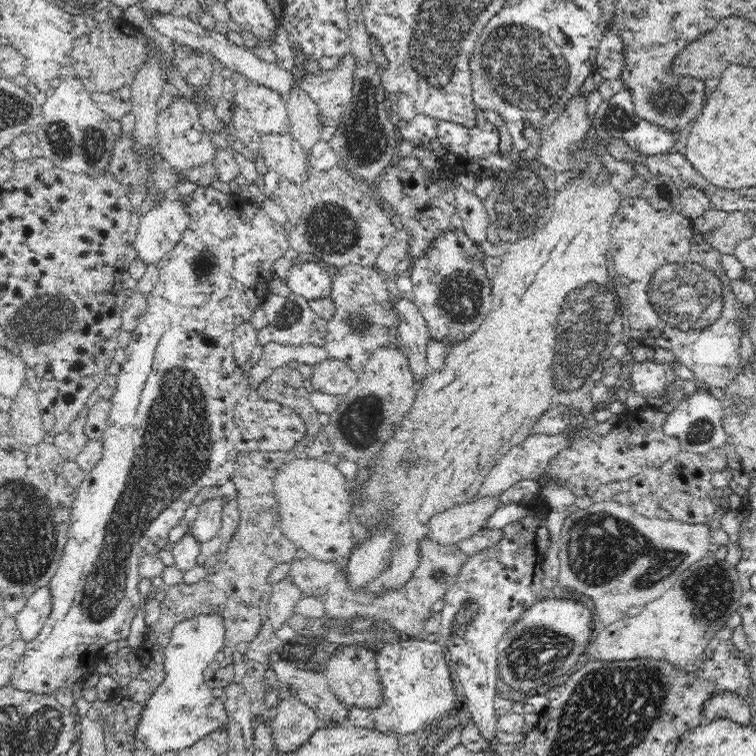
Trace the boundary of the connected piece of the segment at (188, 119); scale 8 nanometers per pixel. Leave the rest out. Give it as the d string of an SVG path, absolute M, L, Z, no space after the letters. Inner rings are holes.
M183 97L176 99L170 107L159 111L157 118L157 146L162 156L165 165L172 167L174 170L184 170L198 168L214 162L218 150L211 142L208 133L204 131L204 127L200 122L200 114L198 110L201 108L200 104L188 102ZM195 130L199 132L202 137L196 143L191 143L187 139L187 132Z

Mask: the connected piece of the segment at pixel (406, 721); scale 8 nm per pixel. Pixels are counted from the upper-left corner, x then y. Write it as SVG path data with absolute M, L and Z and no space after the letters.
M406 638L390 643L375 656L378 675L381 683L380 706L364 708L363 706L348 706L347 724L358 728L376 729L382 733L410 735L425 729L426 724L440 722L450 716L452 709L461 712L459 687L452 680L452 668L448 663L446 652L437 642L429 642L426 638Z

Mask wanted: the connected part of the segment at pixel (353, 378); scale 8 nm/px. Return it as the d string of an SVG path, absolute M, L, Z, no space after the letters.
M329 357L322 362L313 363L311 381L315 390L320 392L342 398L357 384L358 378L359 373L344 361Z

